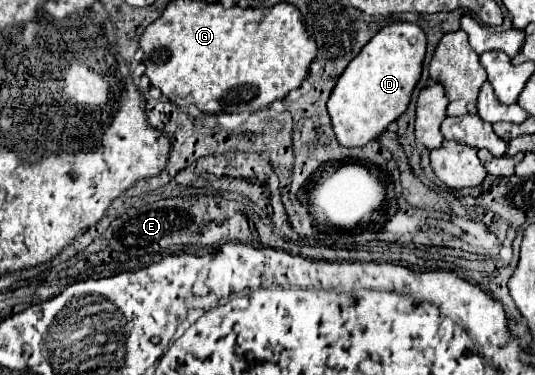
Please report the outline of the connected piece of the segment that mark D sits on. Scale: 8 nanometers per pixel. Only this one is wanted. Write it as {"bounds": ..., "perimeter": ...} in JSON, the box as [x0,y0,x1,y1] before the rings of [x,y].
{"bounds":[328,22,426,146],"perimeter":[[[394,22],[386,28],[382,28],[378,32],[378,36],[374,36],[374,40],[370,40],[370,44],[366,44],[366,48],[362,48],[362,52],[346,66],[346,72],[338,78],[338,84],[334,86],[330,100],[328,100],[328,114],[330,114],[338,144],[342,144],[342,146],[368,144],[370,140],[380,136],[388,128],[388,124],[394,122],[408,108],[410,94],[422,74],[424,52],[426,52],[426,36],[424,36],[422,28],[418,28],[416,24],[410,24],[410,22]]]}

